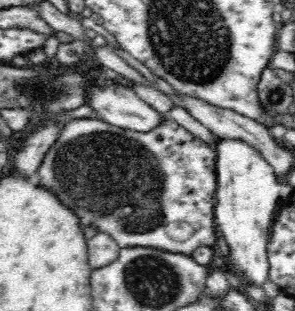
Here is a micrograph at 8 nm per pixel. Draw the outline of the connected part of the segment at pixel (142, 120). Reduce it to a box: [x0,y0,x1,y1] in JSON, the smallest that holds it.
[88,82,166,132]

